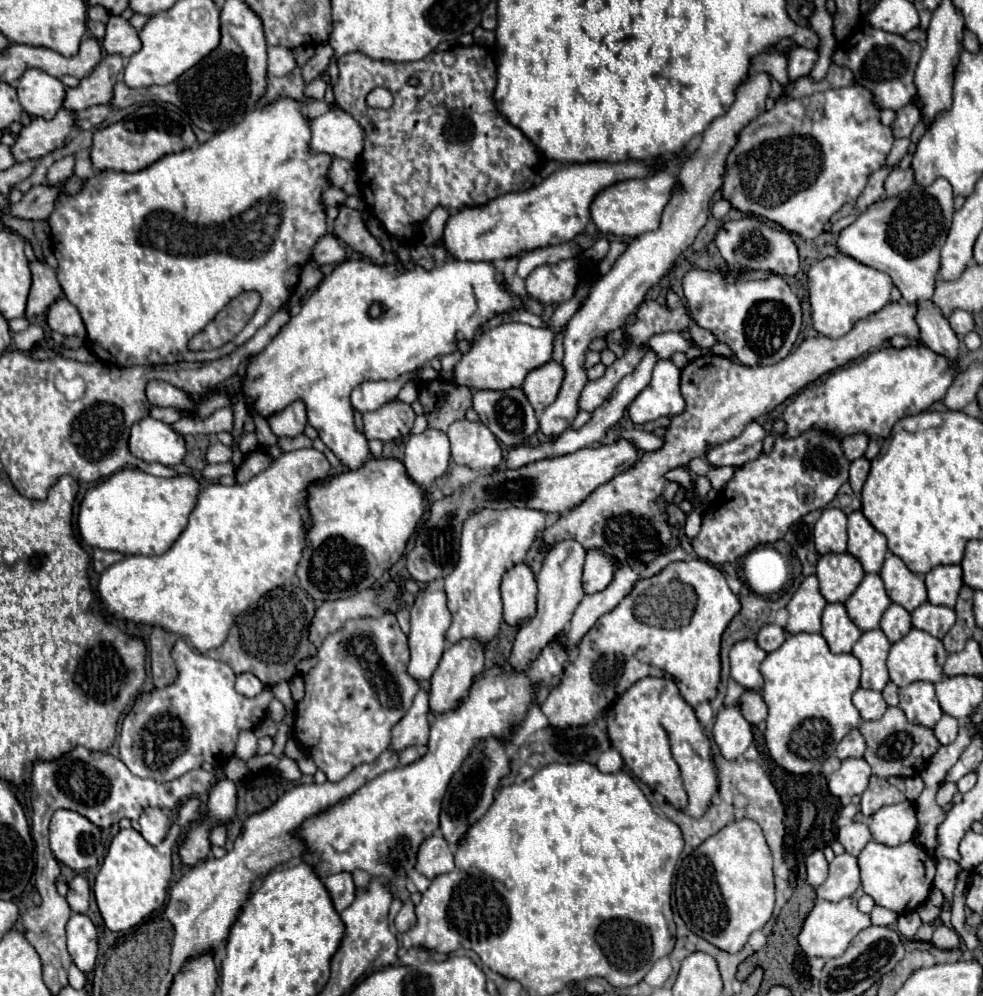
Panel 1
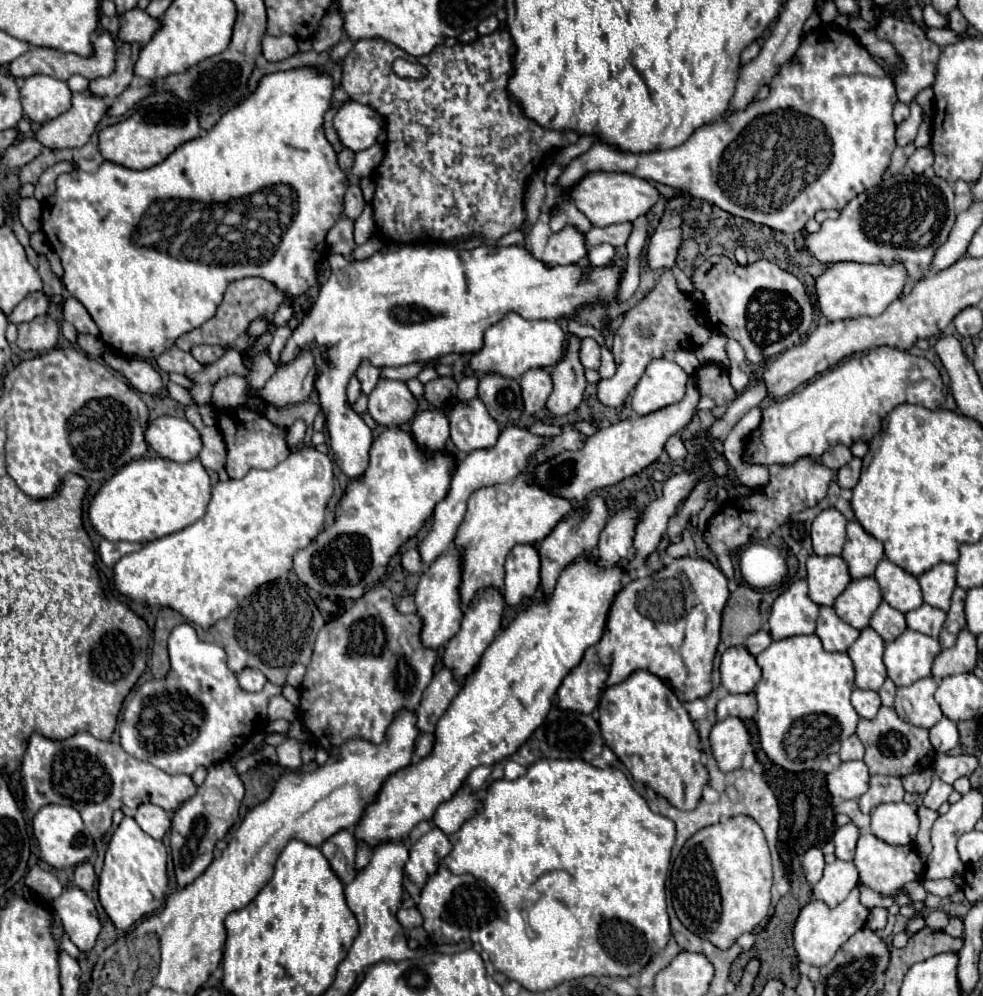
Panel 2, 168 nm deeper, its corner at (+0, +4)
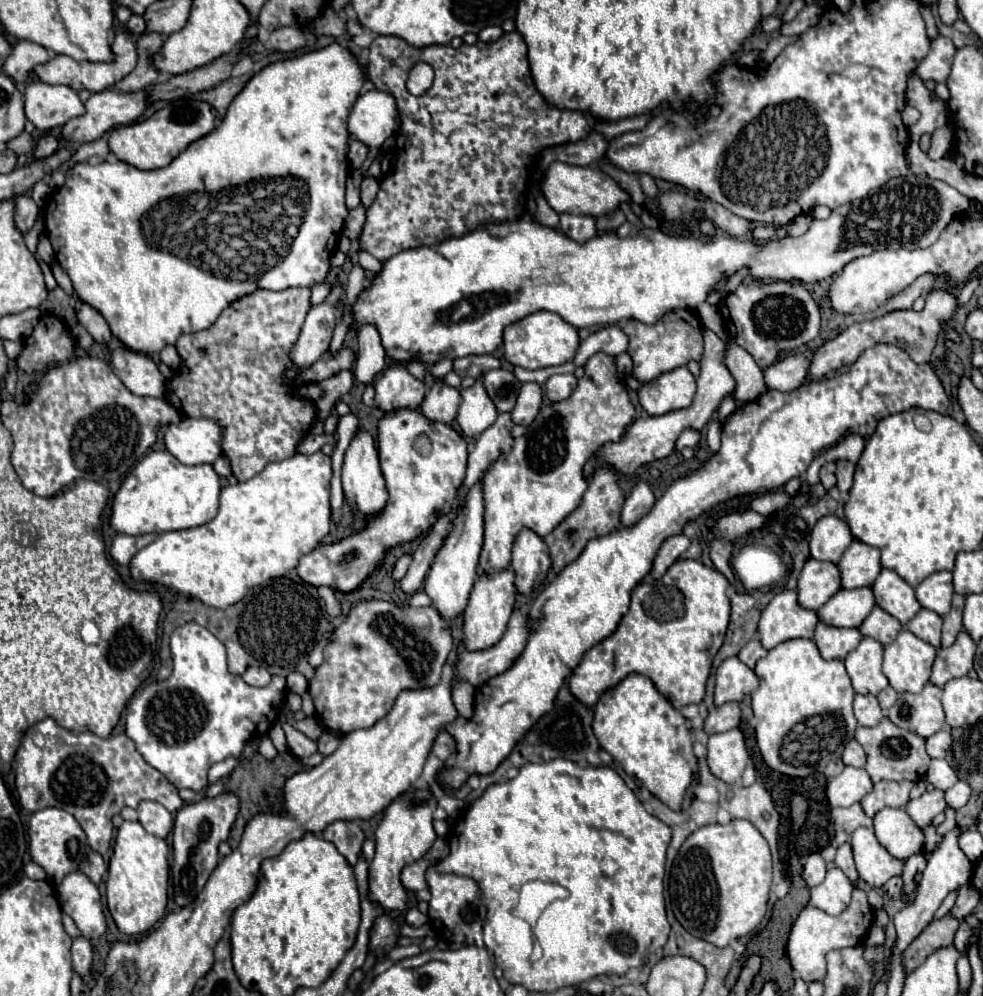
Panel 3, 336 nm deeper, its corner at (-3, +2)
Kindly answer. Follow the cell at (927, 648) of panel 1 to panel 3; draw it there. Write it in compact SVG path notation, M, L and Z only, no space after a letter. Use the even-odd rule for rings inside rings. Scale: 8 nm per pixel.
M903 630L893 644L885 646L883 674L901 692L919 692L929 682L937 648Z

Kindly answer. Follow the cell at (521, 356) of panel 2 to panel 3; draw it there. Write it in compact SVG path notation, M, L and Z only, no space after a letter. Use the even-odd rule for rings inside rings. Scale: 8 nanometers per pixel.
M553 312L529 314L503 330L503 358L509 364L521 366L527 370L565 364L575 356L577 346L579 346L577 328L573 328L571 324L567 324L563 318L559 318Z

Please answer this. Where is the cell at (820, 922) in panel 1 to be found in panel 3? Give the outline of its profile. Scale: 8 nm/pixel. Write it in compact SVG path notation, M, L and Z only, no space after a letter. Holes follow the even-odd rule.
M855 888L853 892L853 900L851 904L839 914L839 916L829 916L827 912L807 904L801 912L797 922L791 928L789 934L789 944L787 944L787 954L791 960L793 970L805 980L823 980L825 972L827 972L827 964L825 964L825 956L829 950L835 948L847 948L847 946L855 946L861 944L869 932L873 924L873 910L867 904L867 894L859 888Z

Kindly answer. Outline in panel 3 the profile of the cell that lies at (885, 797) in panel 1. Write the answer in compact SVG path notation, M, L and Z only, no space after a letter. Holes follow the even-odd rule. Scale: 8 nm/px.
M903 780L903 782L877 782L873 792L869 792L863 800L861 806L869 818L873 818L881 808L891 806L891 808L903 808L909 802L909 792L913 784Z

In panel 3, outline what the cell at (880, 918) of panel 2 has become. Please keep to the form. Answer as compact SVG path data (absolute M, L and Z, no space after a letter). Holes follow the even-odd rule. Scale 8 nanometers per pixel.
M873 926L869 930L869 936L867 936L865 944L867 946L875 946L875 944L883 944L883 942L885 942L885 930L881 926Z

